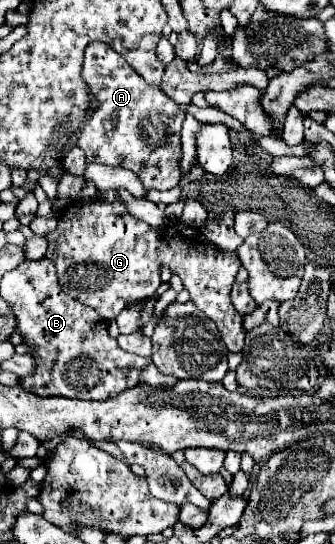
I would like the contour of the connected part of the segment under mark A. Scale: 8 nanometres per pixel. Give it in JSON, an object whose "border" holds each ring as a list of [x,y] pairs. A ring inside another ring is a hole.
{"border":[[[90,43],[90,47],[86,49],[82,77],[90,85],[90,91],[100,103],[98,109],[92,113],[92,117],[84,123],[82,133],[78,135],[78,145],[86,153],[86,161],[130,169],[150,189],[166,191],[176,187],[180,181],[178,161],[182,157],[180,129],[184,121],[184,109],[178,103],[174,103],[160,87],[150,87],[150,83],[140,79],[140,75],[118,53],[110,51],[110,47],[106,47],[104,43]]]}

